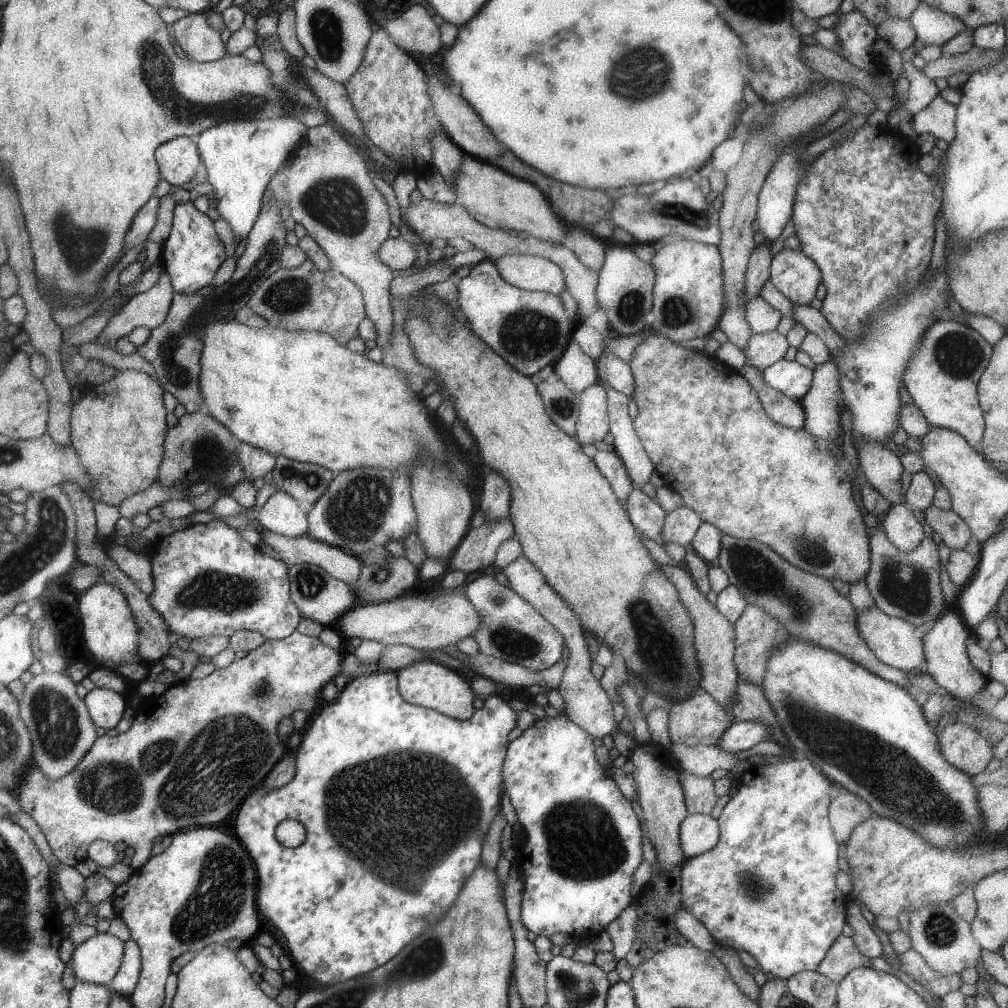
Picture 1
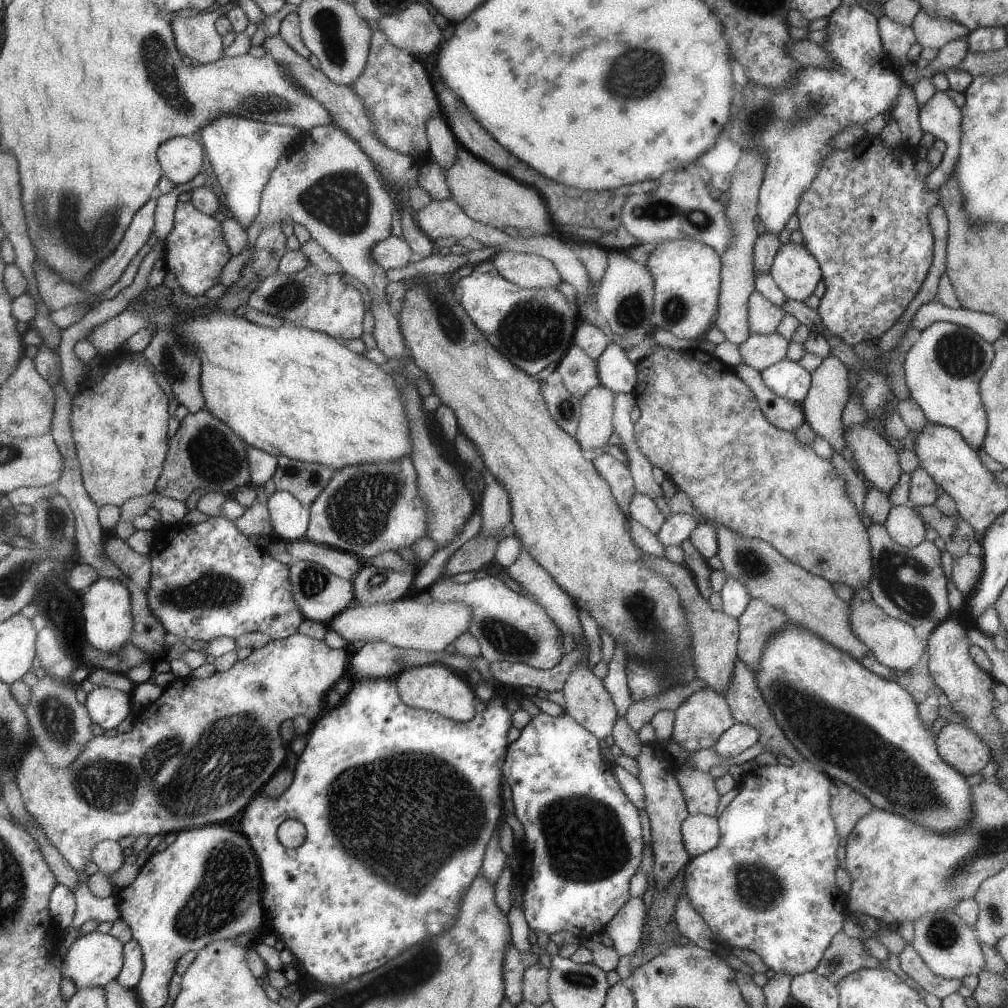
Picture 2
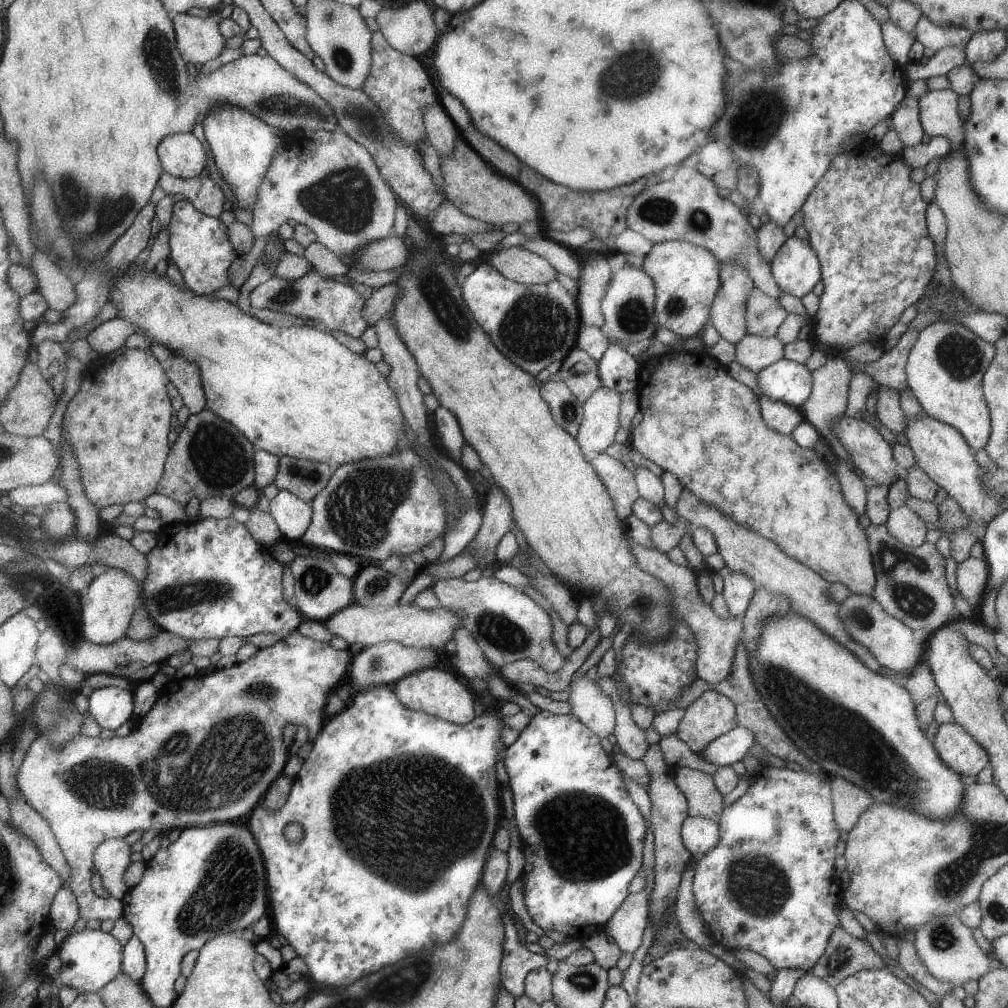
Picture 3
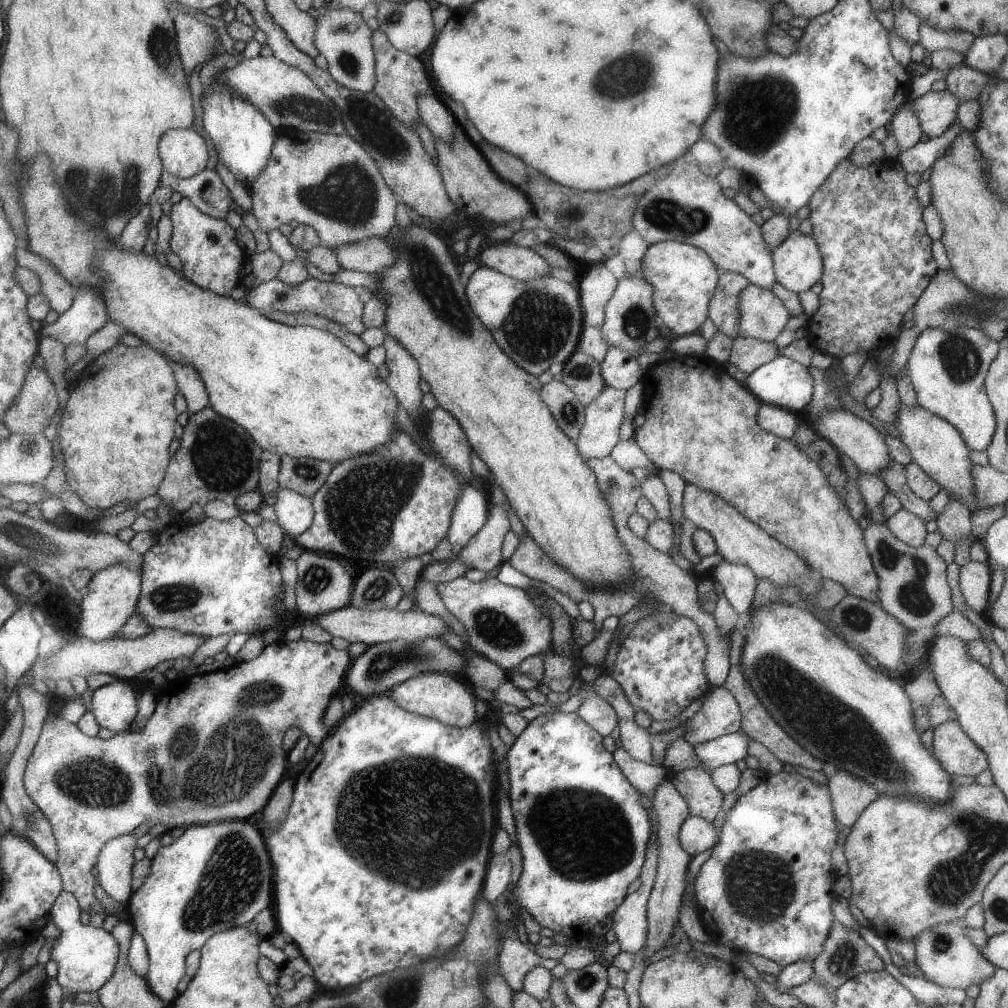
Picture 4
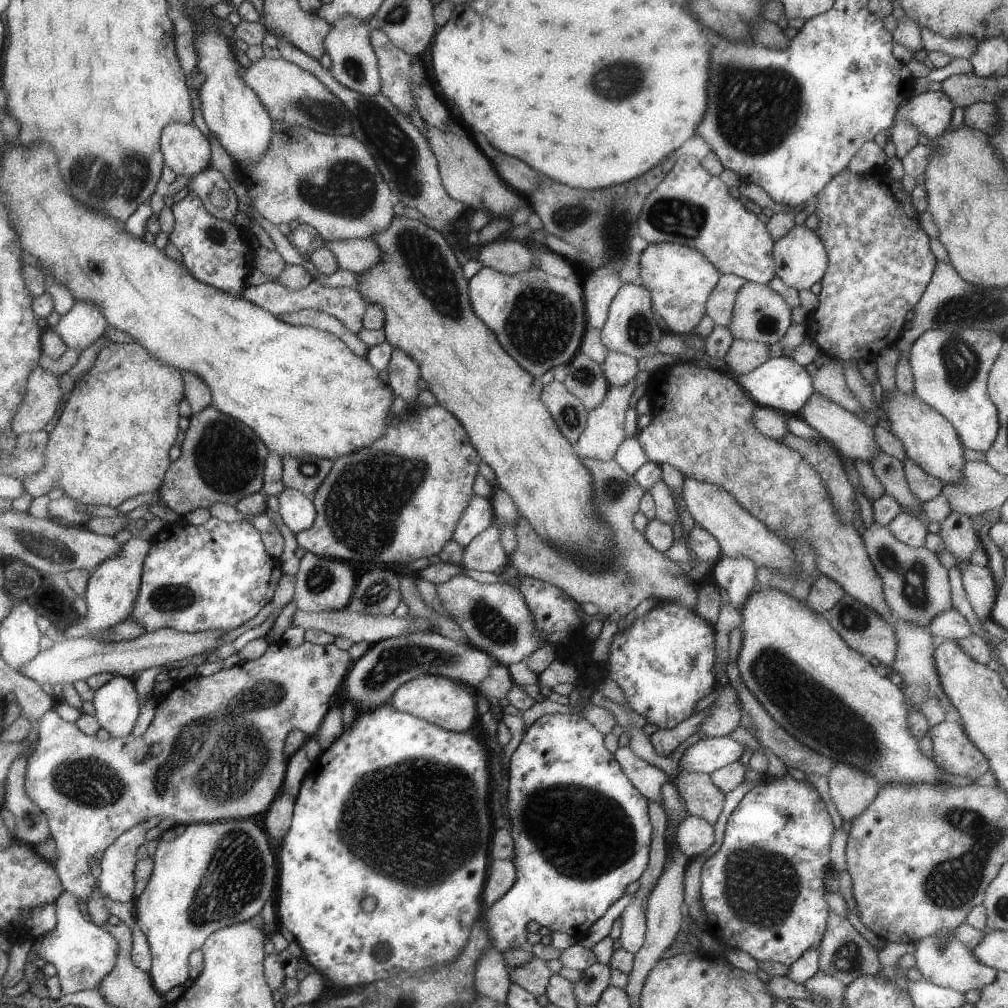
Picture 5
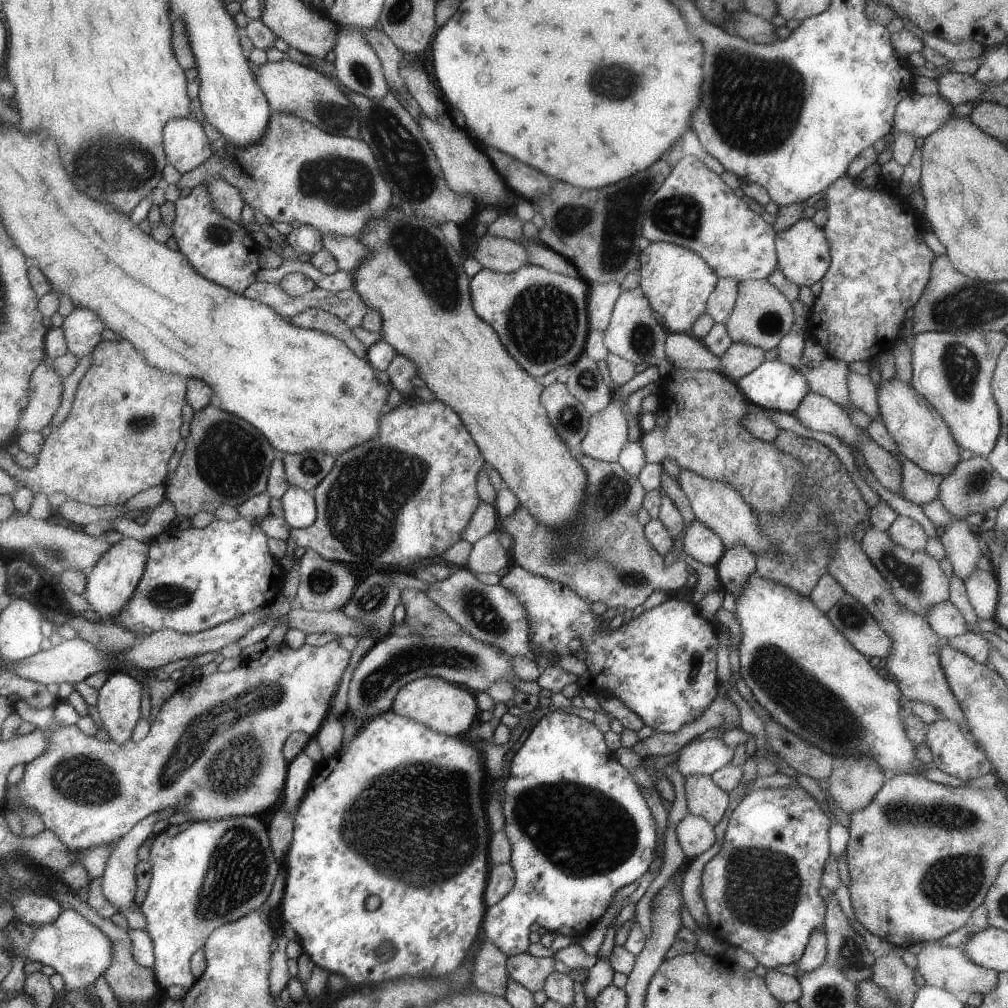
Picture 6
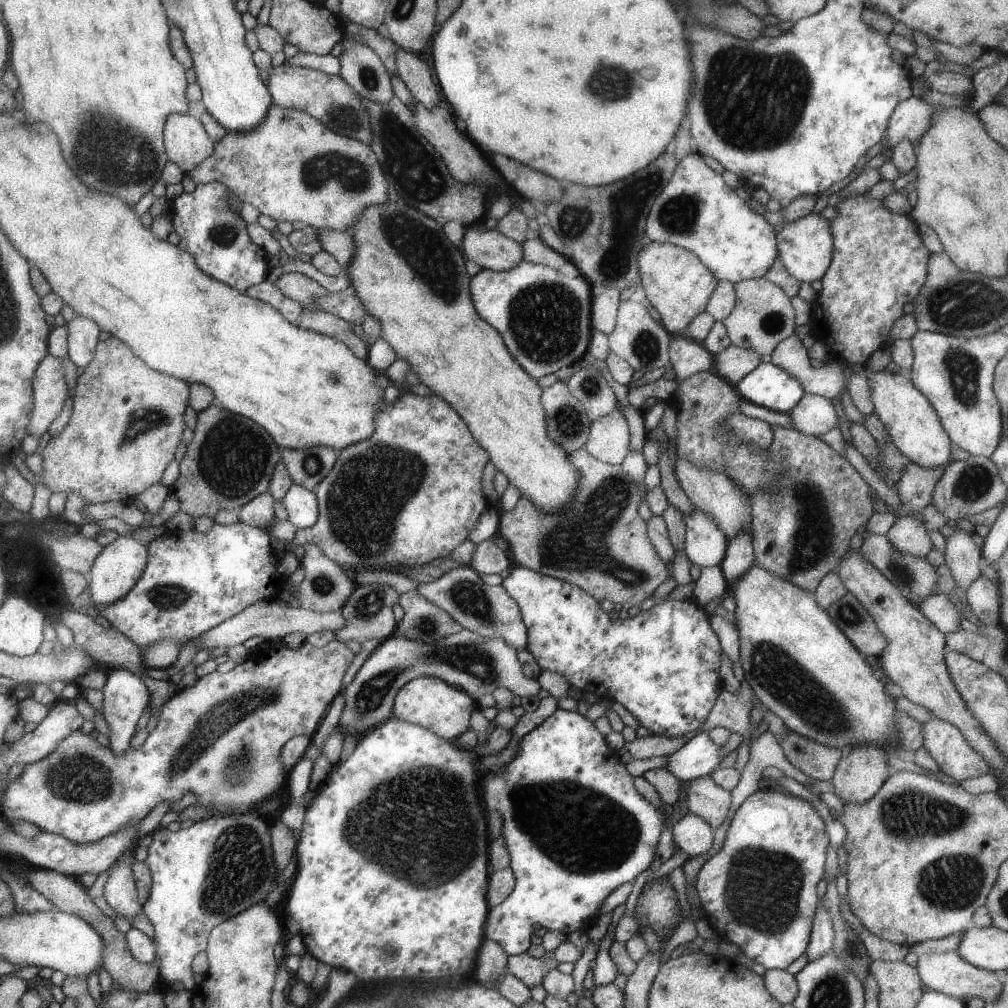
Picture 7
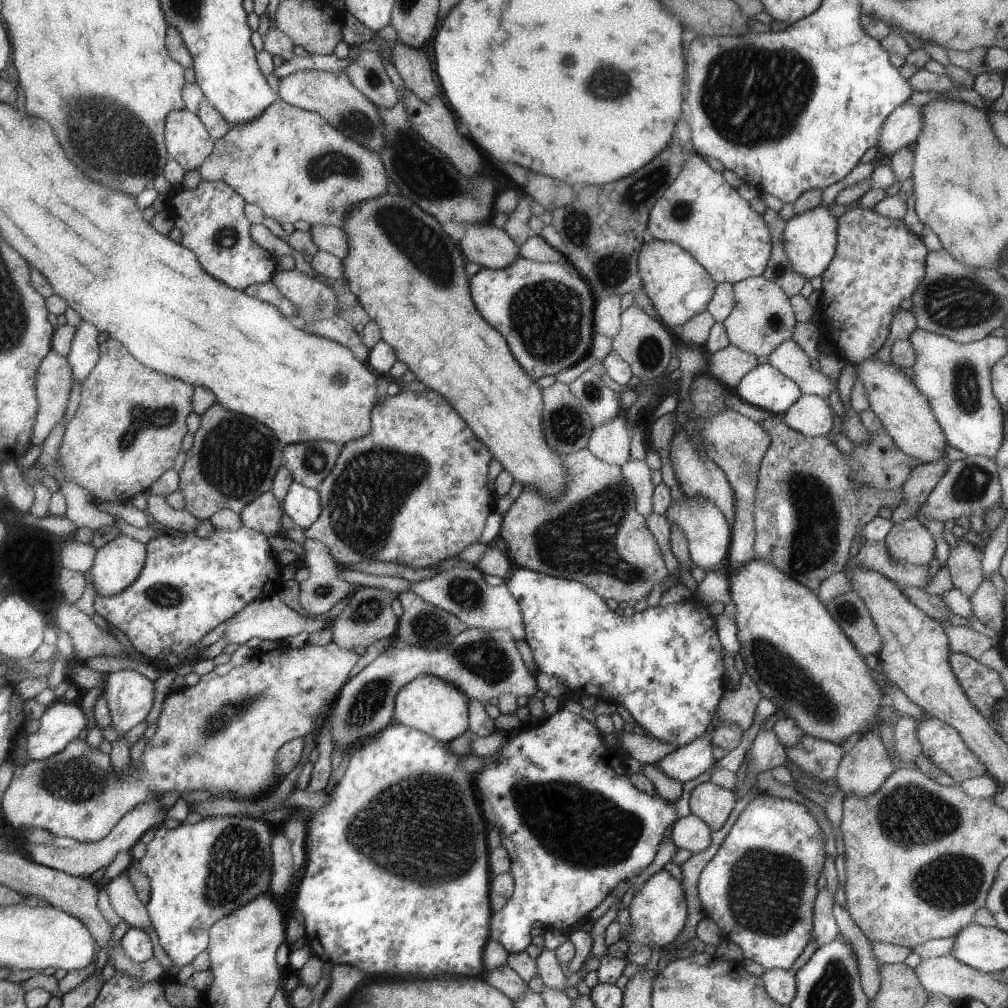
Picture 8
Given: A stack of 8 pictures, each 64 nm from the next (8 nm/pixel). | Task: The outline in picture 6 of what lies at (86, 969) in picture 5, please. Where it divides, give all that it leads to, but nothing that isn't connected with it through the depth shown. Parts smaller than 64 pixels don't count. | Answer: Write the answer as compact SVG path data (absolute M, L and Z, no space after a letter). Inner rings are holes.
M62 908L56 920L49 924L27 924L15 919L7 930L10 941L7 951L12 956L23 956L30 961L40 962L63 976L65 992L61 995L75 990L87 991L111 968L111 962L114 961L113 940L75 908Z

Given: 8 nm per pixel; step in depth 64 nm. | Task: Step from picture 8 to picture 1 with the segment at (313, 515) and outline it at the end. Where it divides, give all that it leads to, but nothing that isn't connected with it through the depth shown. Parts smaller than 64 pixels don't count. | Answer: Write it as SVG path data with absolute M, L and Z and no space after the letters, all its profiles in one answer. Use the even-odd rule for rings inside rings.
M275 491L271 493L269 498L261 505L261 508L255 509L254 506L249 509L242 510L241 513L251 511L253 518L258 522L261 529L273 531L284 537L298 537L306 533L308 522L306 521L305 506L297 502L290 494L285 491Z

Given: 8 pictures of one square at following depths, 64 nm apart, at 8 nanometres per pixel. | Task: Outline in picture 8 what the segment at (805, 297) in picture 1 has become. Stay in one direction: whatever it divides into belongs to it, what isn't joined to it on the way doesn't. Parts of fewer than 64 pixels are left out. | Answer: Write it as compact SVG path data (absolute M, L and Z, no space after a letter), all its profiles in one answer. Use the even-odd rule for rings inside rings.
M821 205L803 214L797 214L787 221L779 242L785 250L791 270L801 274L808 281L813 277L821 276L834 259L834 251L837 249L837 229L838 220L829 214L827 206Z

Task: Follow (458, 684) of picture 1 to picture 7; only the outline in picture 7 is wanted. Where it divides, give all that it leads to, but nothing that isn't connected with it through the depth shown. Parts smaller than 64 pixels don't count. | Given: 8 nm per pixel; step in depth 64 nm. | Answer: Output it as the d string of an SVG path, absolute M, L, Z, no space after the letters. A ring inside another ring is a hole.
M418 677L407 682L397 692L392 705L392 717L429 730L438 738L454 741L467 731L469 714L475 708L475 700L436 677Z

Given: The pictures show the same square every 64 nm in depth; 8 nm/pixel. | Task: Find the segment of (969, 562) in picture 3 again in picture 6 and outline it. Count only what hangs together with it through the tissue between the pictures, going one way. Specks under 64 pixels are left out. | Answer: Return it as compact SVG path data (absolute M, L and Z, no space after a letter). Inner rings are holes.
M975 568L973 572L967 574L963 584L965 585L965 594L977 619L994 621L993 612L998 598L995 574Z

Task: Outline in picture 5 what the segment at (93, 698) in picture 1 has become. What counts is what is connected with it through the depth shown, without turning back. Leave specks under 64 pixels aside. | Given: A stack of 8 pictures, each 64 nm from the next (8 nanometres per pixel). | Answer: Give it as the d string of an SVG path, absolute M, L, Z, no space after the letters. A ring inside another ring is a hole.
M114 675L105 686L96 690L93 705L100 725L111 736L131 735L140 709L135 693L135 678Z

